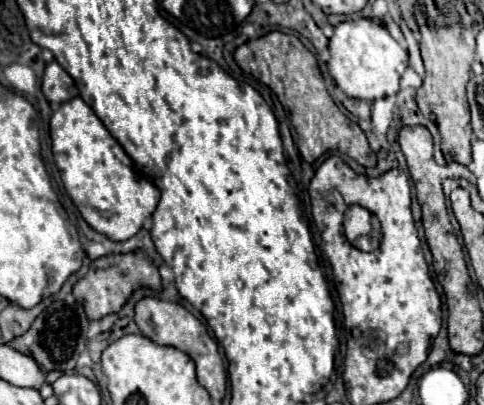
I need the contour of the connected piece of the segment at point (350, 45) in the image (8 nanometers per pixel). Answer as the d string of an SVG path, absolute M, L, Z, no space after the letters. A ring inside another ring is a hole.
M372 18L344 20L334 28L328 44L330 62L328 72L336 86L350 98L374 102L378 98L394 96L400 86L400 78L408 68L408 52L388 34L388 30Z

